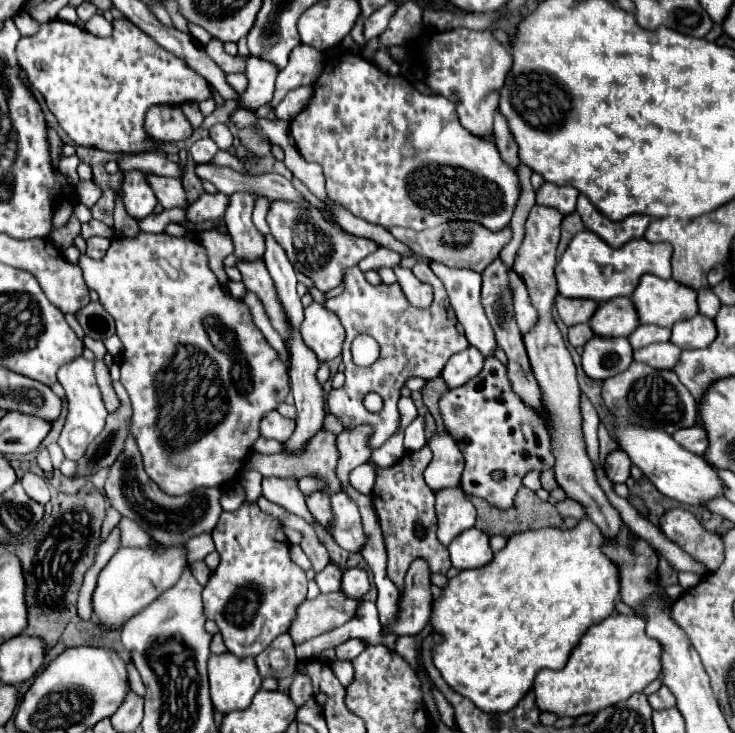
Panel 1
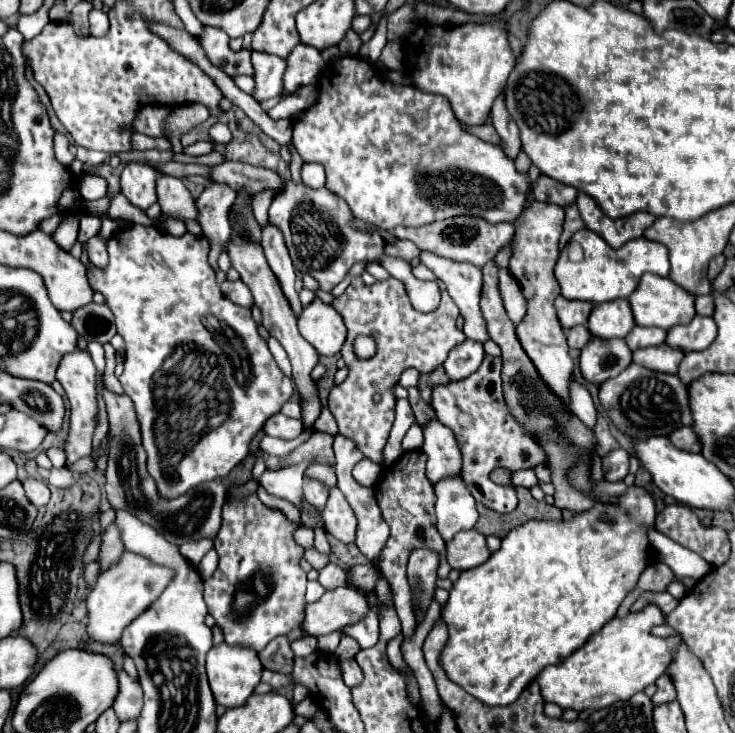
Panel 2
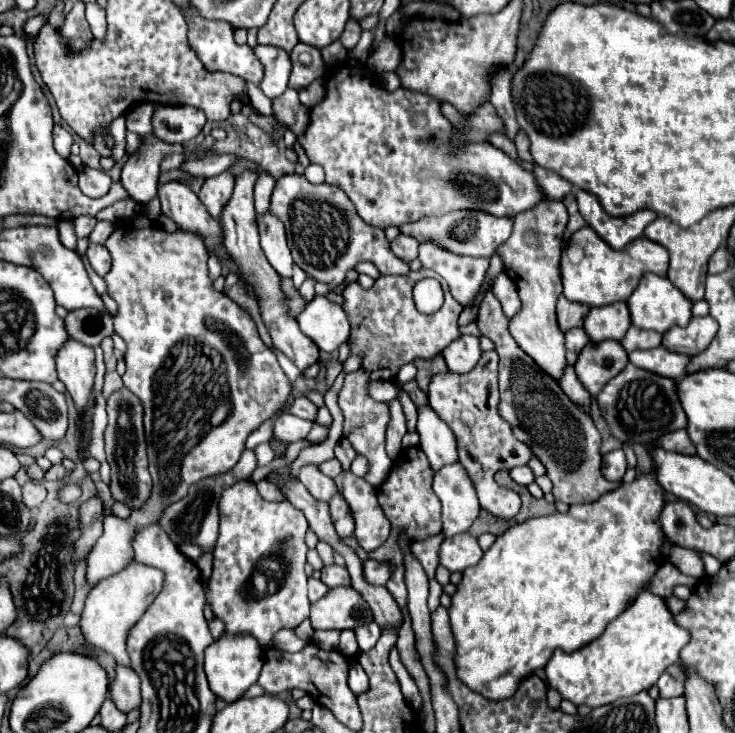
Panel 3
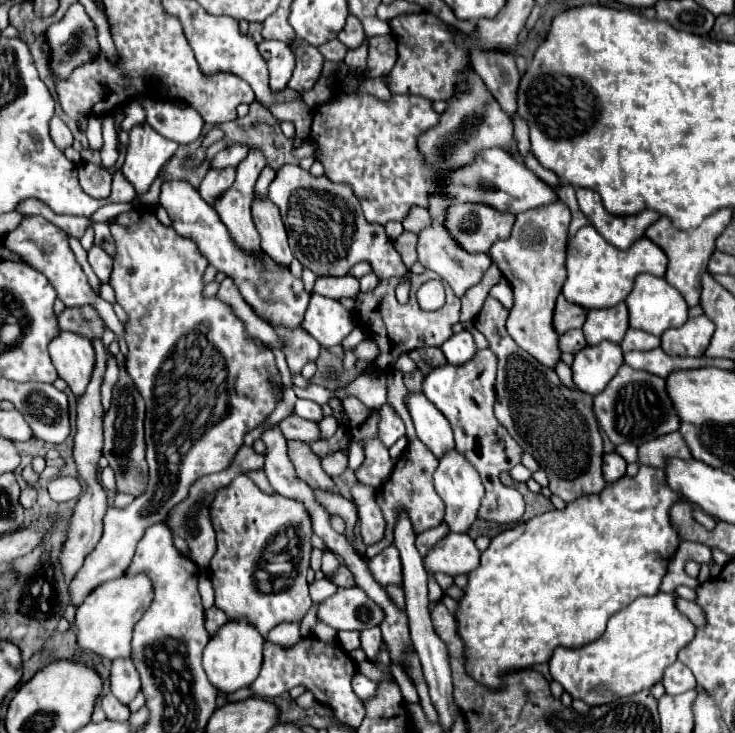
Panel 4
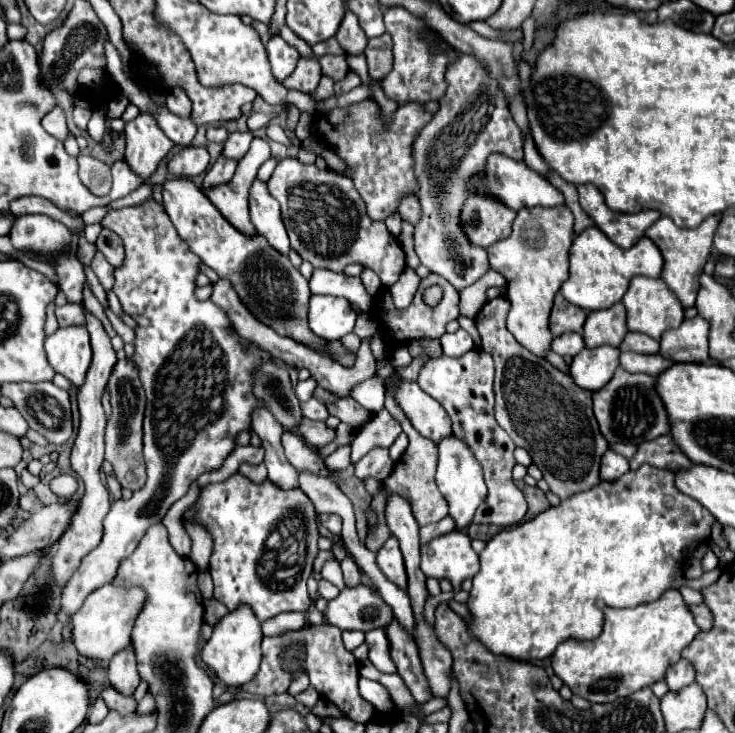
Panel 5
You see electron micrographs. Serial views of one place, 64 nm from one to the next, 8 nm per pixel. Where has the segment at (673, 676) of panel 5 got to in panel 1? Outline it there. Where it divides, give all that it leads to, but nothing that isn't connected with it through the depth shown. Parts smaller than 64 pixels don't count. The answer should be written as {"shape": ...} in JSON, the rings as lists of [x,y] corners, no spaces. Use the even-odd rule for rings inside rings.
{"shape":[[[662,686],[658,692],[650,694],[648,702],[650,702],[650,706],[654,710],[666,710],[666,708],[674,708],[676,706],[676,698],[674,698],[674,694],[666,686]]]}

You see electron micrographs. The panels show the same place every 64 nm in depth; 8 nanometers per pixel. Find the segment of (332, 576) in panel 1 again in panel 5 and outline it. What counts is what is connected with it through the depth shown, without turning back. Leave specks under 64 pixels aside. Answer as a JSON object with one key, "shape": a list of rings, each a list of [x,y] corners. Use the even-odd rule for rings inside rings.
{"shape":[[[346,556],[346,558],[342,560],[342,574],[344,574],[346,586],[356,586],[356,584],[360,584],[360,570],[358,570],[356,562],[354,562],[350,556]]]}

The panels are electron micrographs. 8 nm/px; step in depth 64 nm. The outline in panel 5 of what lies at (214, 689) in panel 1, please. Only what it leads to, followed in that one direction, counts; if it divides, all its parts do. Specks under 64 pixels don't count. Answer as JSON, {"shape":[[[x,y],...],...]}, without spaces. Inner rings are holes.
{"shape":[[[238,608],[238,612],[226,614],[216,626],[212,638],[206,642],[202,650],[202,662],[218,676],[220,682],[226,686],[242,686],[250,682],[260,666],[260,642],[262,642],[262,628],[258,620],[254,620],[254,612],[250,608]]]}

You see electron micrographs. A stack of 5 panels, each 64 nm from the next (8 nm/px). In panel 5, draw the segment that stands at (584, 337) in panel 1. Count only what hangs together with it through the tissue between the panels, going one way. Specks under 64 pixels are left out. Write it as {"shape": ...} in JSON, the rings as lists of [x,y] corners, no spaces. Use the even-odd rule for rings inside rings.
{"shape":[[[570,332],[570,334],[562,334],[552,342],[552,350],[560,356],[576,356],[580,350],[584,348],[584,340],[578,332]]]}

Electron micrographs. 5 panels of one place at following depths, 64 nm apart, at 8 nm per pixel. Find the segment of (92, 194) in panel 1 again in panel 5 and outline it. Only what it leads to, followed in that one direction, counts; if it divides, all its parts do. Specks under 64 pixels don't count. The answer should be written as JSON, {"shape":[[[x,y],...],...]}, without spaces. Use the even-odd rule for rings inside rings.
{"shape":[[[80,154],[78,166],[80,166],[80,180],[82,180],[82,184],[86,184],[92,190],[92,194],[106,196],[106,192],[110,192],[112,174],[104,162],[90,158],[86,154]]]}

